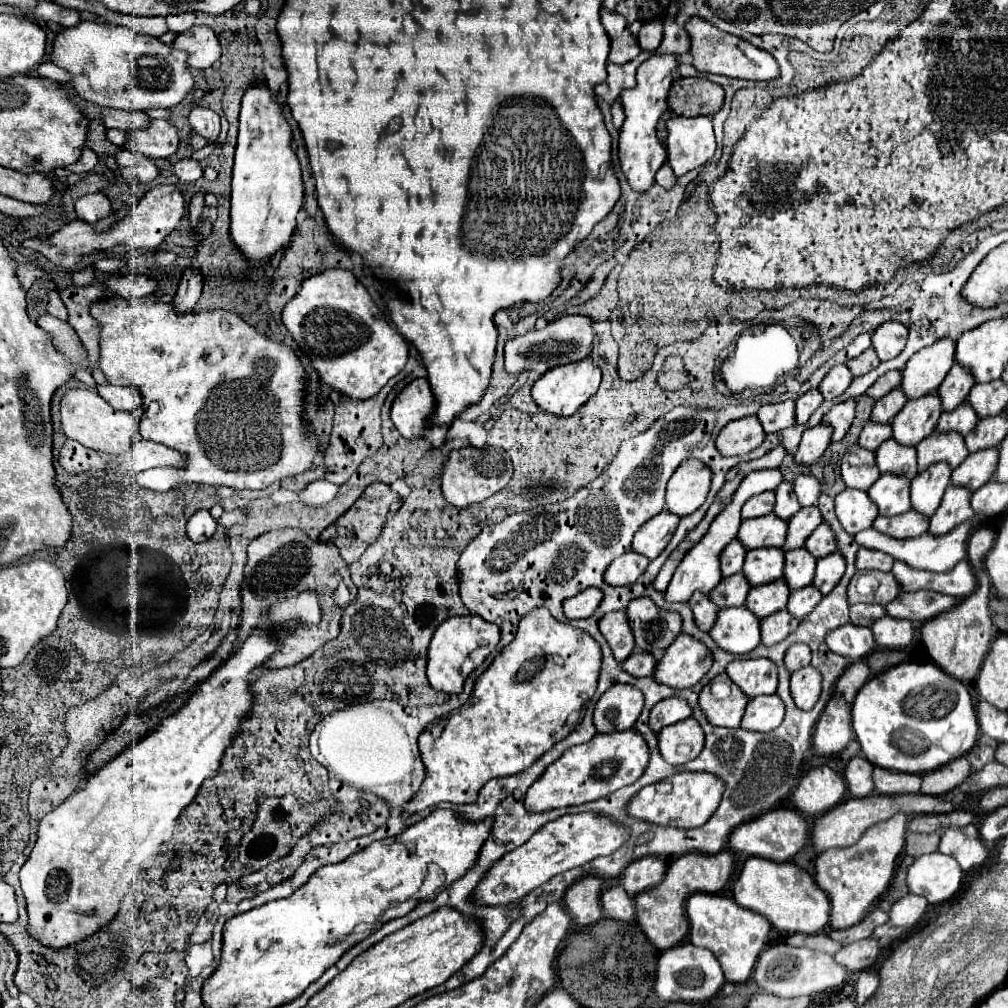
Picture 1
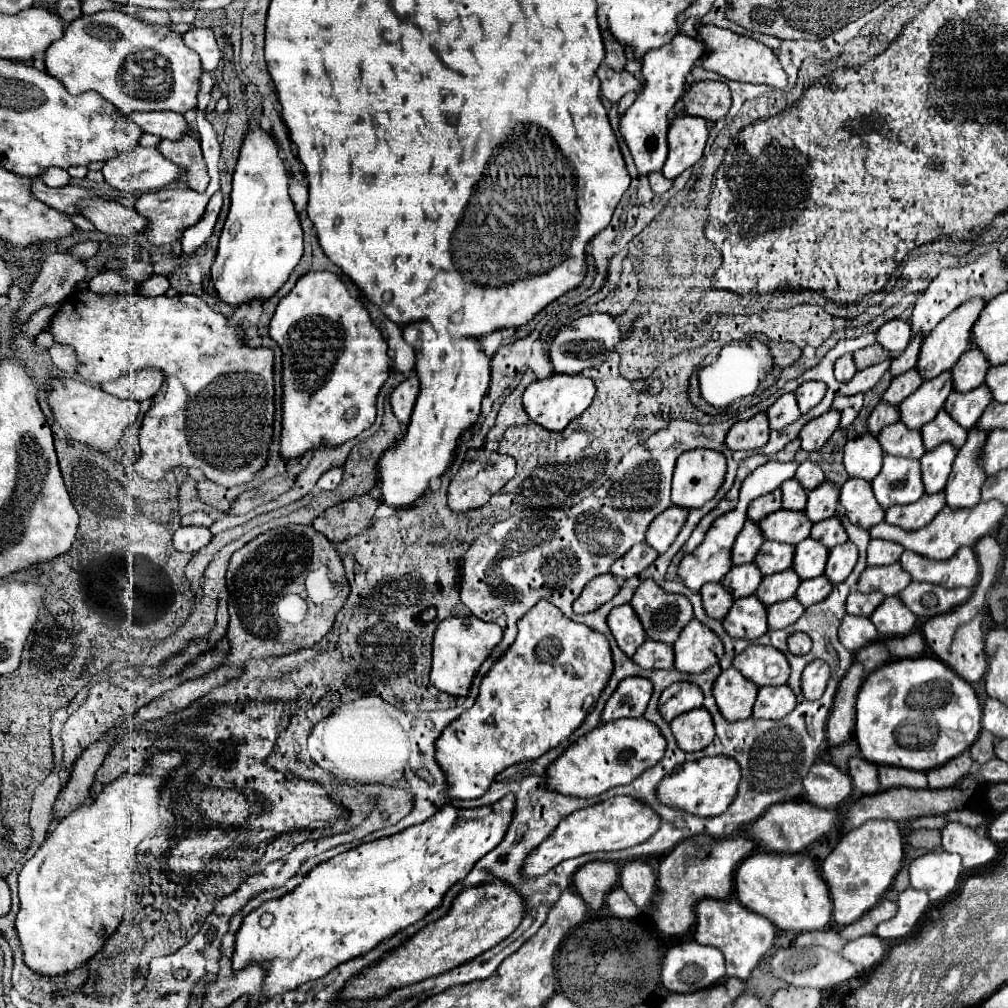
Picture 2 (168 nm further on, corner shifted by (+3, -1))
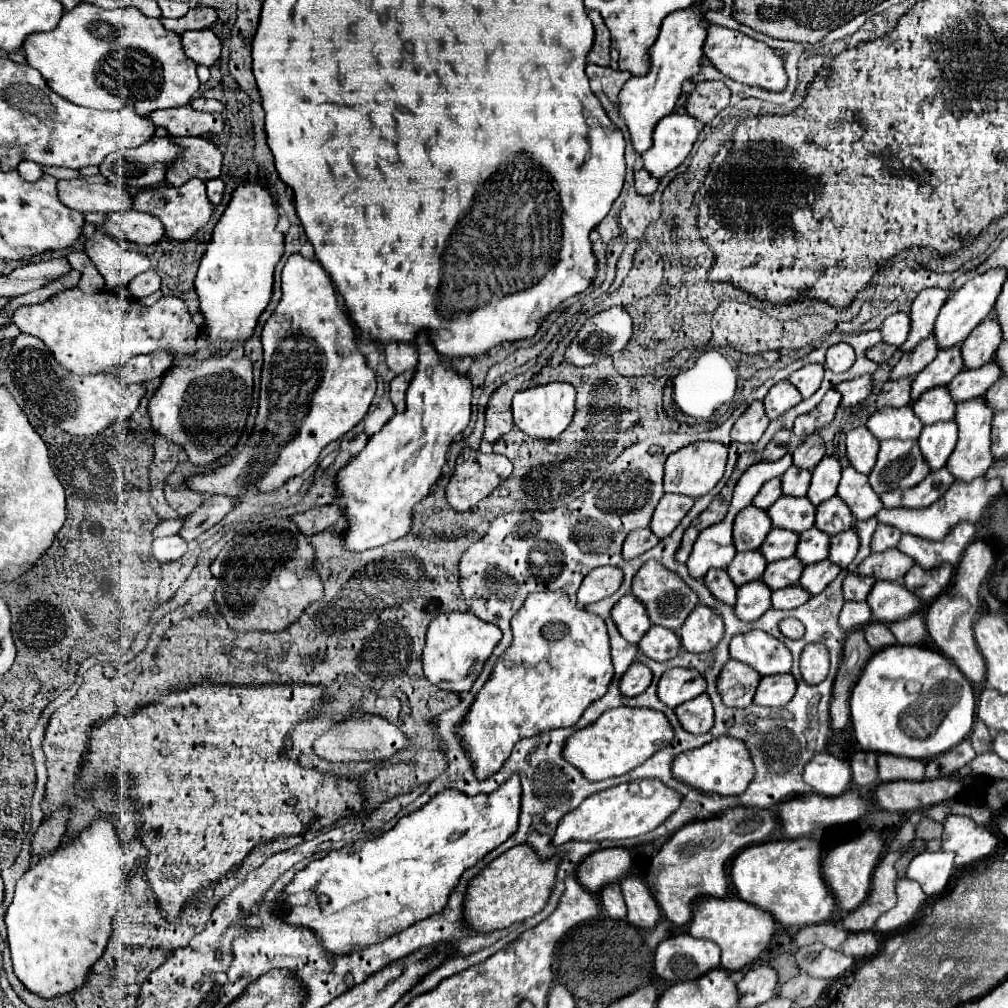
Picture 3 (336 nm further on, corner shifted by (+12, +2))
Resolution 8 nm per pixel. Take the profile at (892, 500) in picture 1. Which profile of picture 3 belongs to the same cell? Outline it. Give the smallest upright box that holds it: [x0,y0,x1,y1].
[868,440,930,494]

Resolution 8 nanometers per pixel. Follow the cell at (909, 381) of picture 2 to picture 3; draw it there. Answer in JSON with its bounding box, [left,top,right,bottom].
[892,336,938,380]

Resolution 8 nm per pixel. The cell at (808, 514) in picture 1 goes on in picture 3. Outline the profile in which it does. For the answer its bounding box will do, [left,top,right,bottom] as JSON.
[808,454,840,506]

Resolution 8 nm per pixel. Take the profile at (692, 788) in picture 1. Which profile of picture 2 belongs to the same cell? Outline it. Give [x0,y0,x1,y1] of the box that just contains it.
[657,755,741,817]

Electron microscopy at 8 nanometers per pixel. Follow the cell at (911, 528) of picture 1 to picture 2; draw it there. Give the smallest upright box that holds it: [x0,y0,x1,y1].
[885,493,945,531]

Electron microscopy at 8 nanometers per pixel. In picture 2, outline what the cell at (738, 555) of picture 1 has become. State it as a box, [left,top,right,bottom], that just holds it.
[731,521,763,565]

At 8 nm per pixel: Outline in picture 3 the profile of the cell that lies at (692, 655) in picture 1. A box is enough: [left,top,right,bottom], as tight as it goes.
[680,604,724,652]

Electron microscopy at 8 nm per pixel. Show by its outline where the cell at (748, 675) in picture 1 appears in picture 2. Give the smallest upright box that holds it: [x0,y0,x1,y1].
[733,645,789,687]

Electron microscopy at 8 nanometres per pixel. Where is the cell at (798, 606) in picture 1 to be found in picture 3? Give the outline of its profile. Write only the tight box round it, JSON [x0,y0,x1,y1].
[800,560,842,594]

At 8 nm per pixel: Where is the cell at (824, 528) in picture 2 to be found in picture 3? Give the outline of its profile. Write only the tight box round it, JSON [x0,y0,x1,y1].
[816,496,852,536]

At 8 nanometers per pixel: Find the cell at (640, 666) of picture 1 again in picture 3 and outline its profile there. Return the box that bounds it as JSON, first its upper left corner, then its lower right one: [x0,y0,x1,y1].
[638,626,682,662]

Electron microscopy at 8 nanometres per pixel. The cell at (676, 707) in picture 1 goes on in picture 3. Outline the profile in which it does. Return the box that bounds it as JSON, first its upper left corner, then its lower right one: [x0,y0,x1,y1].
[658,668,706,708]

